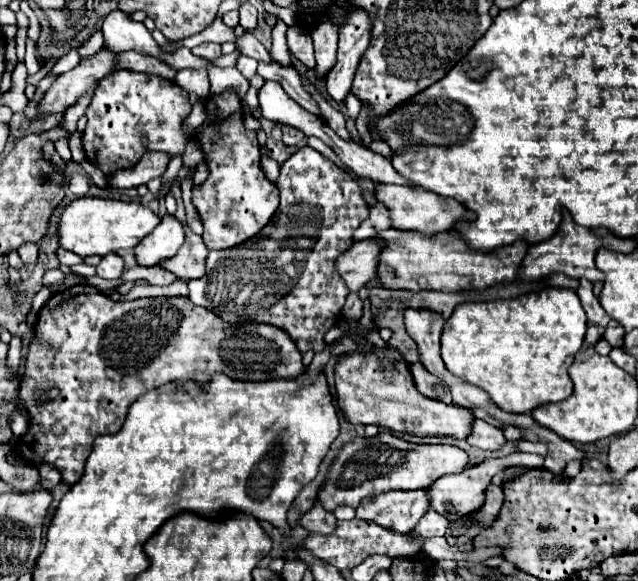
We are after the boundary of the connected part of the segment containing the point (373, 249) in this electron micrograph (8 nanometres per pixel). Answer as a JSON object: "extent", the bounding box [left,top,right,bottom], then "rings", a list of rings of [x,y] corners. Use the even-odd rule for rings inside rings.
{"extent":[337,237,385,291],"rings":[[[371,237],[357,241],[349,251],[337,259],[337,271],[343,277],[349,291],[359,291],[367,281],[377,275],[379,253],[385,247],[383,237]]]}

